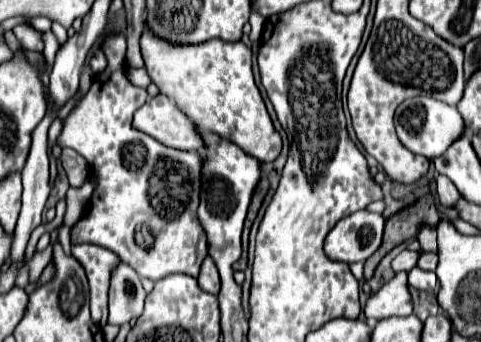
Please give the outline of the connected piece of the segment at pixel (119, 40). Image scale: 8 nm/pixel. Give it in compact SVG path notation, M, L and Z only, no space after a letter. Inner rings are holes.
M112 33L108 39L102 41L102 51L108 59L108 65L102 73L94 75L92 87L80 105L70 111L64 119L64 129L58 137L60 147L72 147L78 151L88 165L96 171L96 187L90 197L90 211L80 217L80 221L72 227L70 237L74 245L80 243L94 243L114 251L124 263L128 263L140 277L160 281L172 273L186 273L198 277L202 261L208 257L208 241L206 231L198 221L198 205L200 205L200 189L202 189L202 163L204 157L198 151L180 151L162 145L160 141L152 139L150 135L132 127L132 115L138 107L148 101L148 91L142 87L134 87L126 77L126 39L124 33ZM158 163L162 163L162 171L156 173ZM156 173L154 179L154 207L148 197L150 177Z

